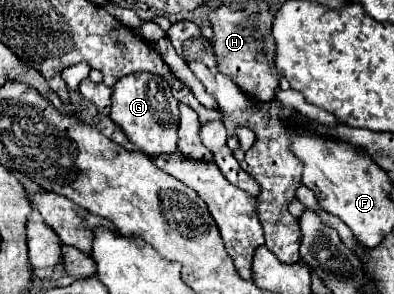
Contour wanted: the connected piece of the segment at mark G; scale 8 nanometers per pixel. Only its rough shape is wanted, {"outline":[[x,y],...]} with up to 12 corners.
{"outline":[[156,74],[112,86],[110,118],[148,156],[176,152],[178,100]]}

